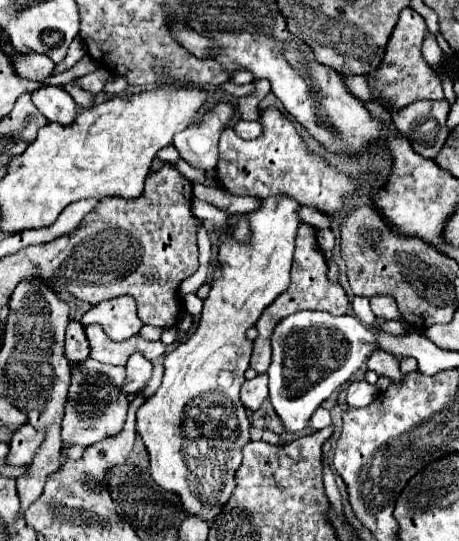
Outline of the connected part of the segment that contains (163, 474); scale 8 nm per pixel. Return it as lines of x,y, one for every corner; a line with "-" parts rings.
287,195
261,199
259,209
247,213
251,231
247,241
237,241
233,237
237,217
231,215
227,219
227,225
219,239
219,263
223,275
209,283
211,291
209,297
203,301
201,321
195,333
187,341
179,343
171,353
167,353
165,375
157,393
151,395
137,411
137,433
141,435
149,453
149,471
153,481
161,489
179,497
179,505
183,507
187,517
197,515
209,525
215,523
217,515
223,511
235,489
235,471
241,463
241,447
249,443
249,419
243,403
239,401
239,389
245,381
243,373
249,367
249,357
253,349
253,343
247,339
245,333
251,325
257,323
259,315
289,287
295,237
301,223
299,209
301,205

